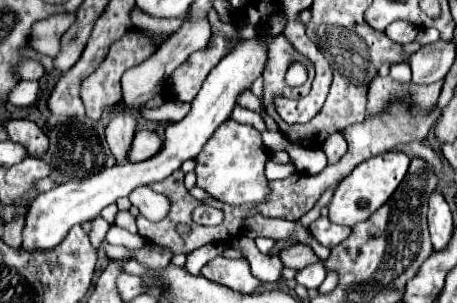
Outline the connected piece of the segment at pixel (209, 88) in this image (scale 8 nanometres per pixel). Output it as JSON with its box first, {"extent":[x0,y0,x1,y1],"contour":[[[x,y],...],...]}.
{"extent":[23,37,267,249],"contour":[[[255,37],[249,41],[243,41],[243,45],[235,47],[223,61],[209,73],[207,81],[203,83],[203,89],[197,93],[195,101],[191,103],[191,111],[185,119],[167,123],[165,127],[165,143],[151,159],[141,163],[125,163],[125,165],[113,165],[107,167],[87,179],[75,179],[69,183],[63,183],[51,191],[39,193],[39,197],[33,199],[23,227],[23,249],[51,249],[63,241],[67,231],[83,221],[91,221],[99,211],[111,203],[115,203],[119,197],[127,197],[135,187],[151,185],[155,181],[167,179],[175,169],[181,167],[183,161],[193,159],[207,139],[213,135],[213,131],[229,119],[231,109],[235,105],[235,99],[241,91],[249,89],[251,83],[261,75],[267,61],[267,39]]]}

